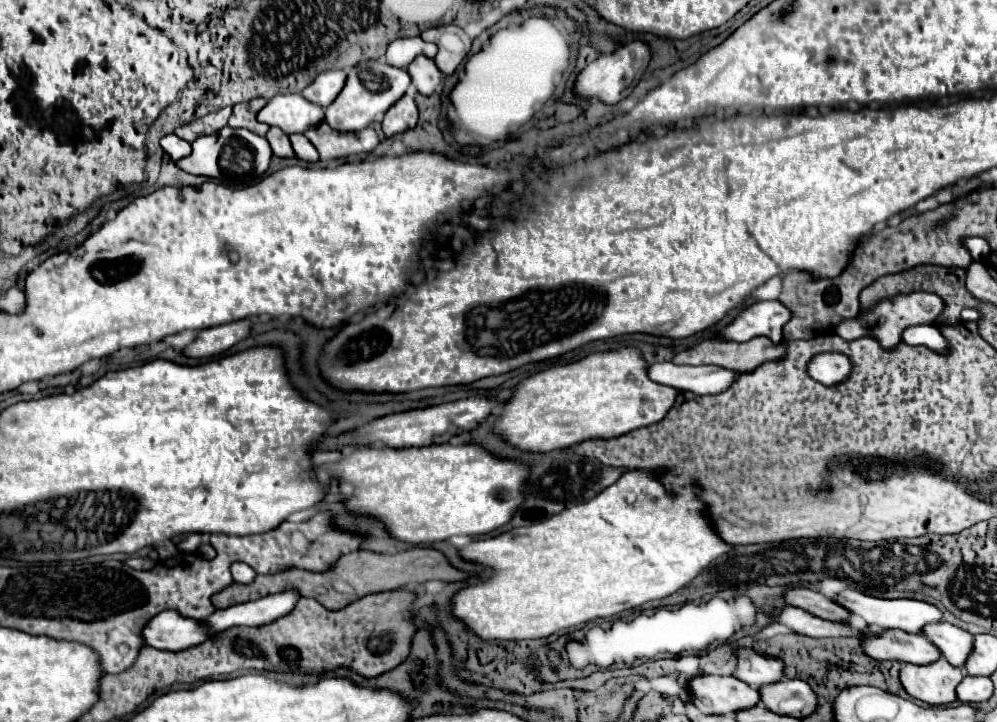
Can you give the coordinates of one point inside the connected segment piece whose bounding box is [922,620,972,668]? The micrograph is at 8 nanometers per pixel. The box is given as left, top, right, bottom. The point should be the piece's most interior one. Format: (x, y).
(954, 643)

